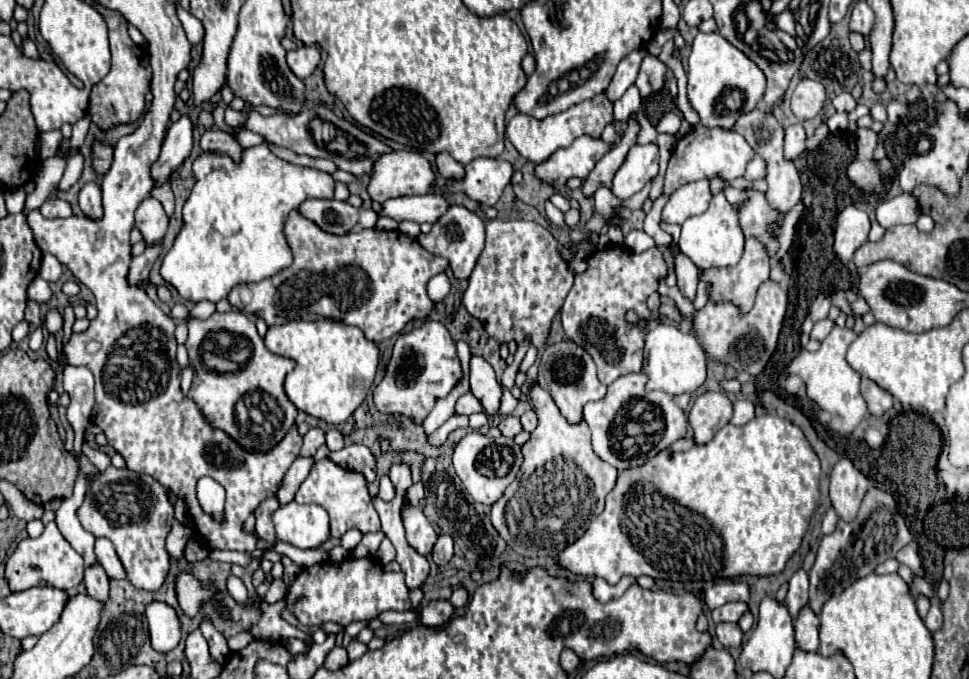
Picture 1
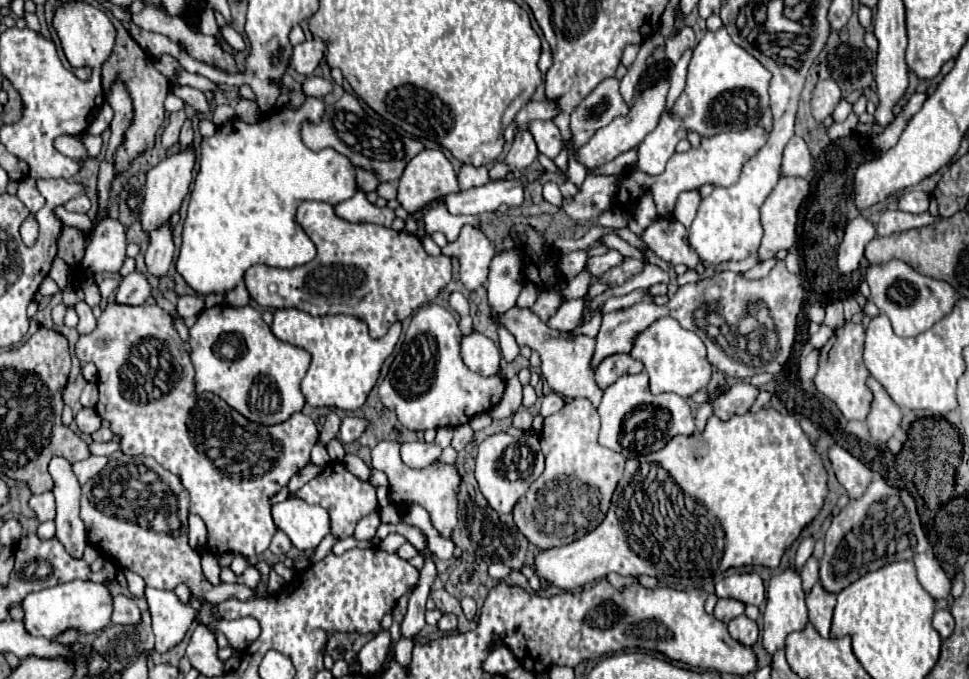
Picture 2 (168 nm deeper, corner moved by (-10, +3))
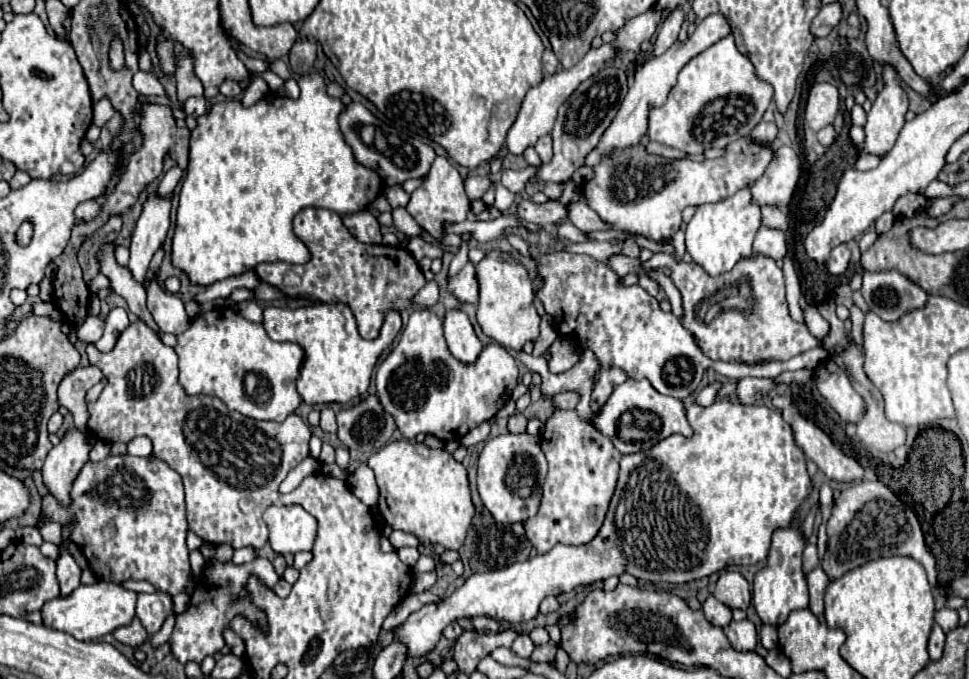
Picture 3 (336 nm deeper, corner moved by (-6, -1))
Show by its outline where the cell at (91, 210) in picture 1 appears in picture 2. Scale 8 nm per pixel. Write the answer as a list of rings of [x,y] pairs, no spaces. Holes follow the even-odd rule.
[[[103,218],[95,224],[93,240],[85,248],[81,270],[87,272],[119,272],[125,260],[125,228],[115,218]]]

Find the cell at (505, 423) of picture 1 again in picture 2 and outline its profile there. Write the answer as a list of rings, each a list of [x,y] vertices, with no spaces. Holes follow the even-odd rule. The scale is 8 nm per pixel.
[[[521,408],[521,410],[517,410],[513,414],[513,426],[519,428],[519,430],[531,428],[531,422],[533,422],[533,414],[529,410],[525,410],[525,408]]]

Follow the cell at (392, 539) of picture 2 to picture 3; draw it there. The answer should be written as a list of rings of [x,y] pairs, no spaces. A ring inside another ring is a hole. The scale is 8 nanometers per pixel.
[[[393,530],[393,532],[389,534],[389,540],[391,540],[391,544],[393,544],[397,550],[403,548],[403,546],[417,546],[417,544],[419,544],[419,540],[417,540],[415,534],[409,534],[409,532],[403,532],[403,530]]]

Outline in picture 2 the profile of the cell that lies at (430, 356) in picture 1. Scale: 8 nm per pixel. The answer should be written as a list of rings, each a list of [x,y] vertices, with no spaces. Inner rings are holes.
[[[429,304],[413,316],[403,346],[395,356],[389,374],[379,386],[381,402],[399,416],[407,430],[427,430],[441,426],[459,426],[477,412],[491,410],[503,396],[505,378],[483,378],[471,372],[461,358],[461,330],[449,310]]]

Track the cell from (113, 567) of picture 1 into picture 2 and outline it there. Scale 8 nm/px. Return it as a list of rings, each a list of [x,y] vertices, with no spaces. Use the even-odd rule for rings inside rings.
[[[117,566],[117,570],[125,574],[129,590],[131,590],[135,596],[143,596],[143,588],[145,588],[145,582],[143,582],[143,578],[141,578],[139,574],[135,574],[133,570],[129,570],[129,568],[123,568],[123,566]]]

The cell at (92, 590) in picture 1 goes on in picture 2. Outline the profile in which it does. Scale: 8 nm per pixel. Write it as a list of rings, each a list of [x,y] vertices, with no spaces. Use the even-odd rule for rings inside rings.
[[[113,596],[113,614],[111,614],[111,622],[113,624],[135,624],[139,622],[139,608],[137,604],[127,598],[127,596]]]

